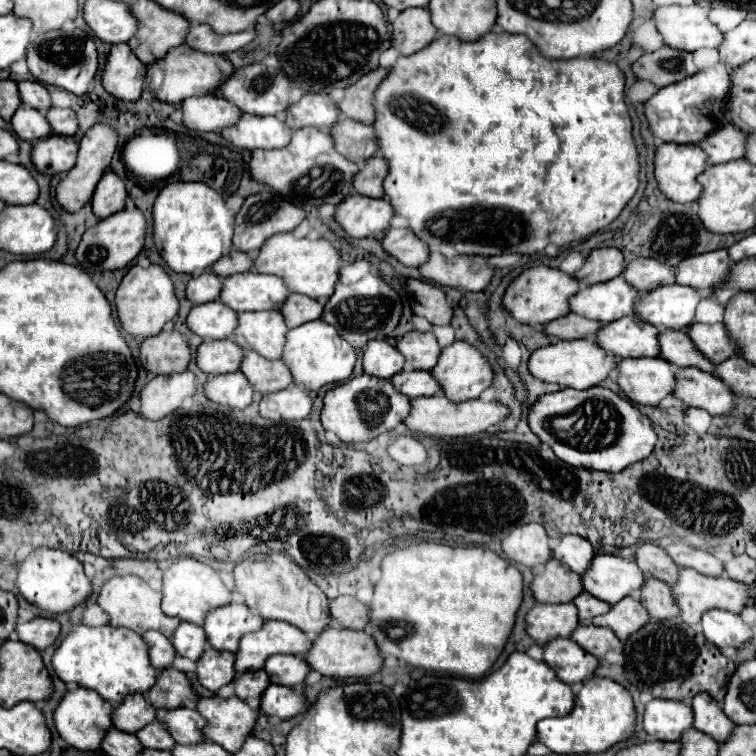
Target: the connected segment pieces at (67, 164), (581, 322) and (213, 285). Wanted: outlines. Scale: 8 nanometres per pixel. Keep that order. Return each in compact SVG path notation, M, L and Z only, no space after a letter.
M46 136L42 140L36 140L32 146L32 164L40 174L56 176L60 172L68 172L78 154L78 144L70 136Z
M568 312L568 316L562 316L562 318L552 320L550 324L546 324L544 334L560 338L560 340L574 340L574 338L594 340L600 326L602 324L596 322L596 320L586 320L584 316Z
M204 272L198 278L190 278L186 284L186 298L192 304L206 304L218 300L218 290L222 288L222 278L212 272Z

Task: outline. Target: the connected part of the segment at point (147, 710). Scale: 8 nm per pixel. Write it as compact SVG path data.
M142 694L128 696L124 704L114 708L114 714L112 714L114 728L128 732L128 734L136 734L140 728L150 724L154 718L156 718L156 708L148 704Z

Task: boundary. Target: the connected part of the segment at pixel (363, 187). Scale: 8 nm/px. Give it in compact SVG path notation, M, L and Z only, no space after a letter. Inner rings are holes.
M372 156L364 162L364 168L354 174L352 186L358 194L370 196L370 198L382 198L382 180L386 176L386 162L380 156Z

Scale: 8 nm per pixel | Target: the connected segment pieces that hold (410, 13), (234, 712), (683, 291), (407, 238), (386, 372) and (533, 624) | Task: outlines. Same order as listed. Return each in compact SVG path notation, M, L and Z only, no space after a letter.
M406 8L392 20L392 46L402 54L410 56L428 46L438 30L430 22L428 8Z
M238 696L202 698L196 710L208 720L208 726L204 728L206 738L232 754L238 752L246 736L252 734L260 714L260 708L250 708Z
M670 284L640 294L634 314L656 328L684 328L694 322L694 310L700 300L694 288Z
M388 228L380 244L386 254L394 256L404 266L424 264L428 256L428 246L422 244L422 240L418 240L418 236L410 232L410 228Z
M370 340L364 350L364 372L380 380L388 380L404 368L402 354L386 340Z
M536 604L526 616L526 632L538 642L570 638L578 626L578 608L568 604Z

